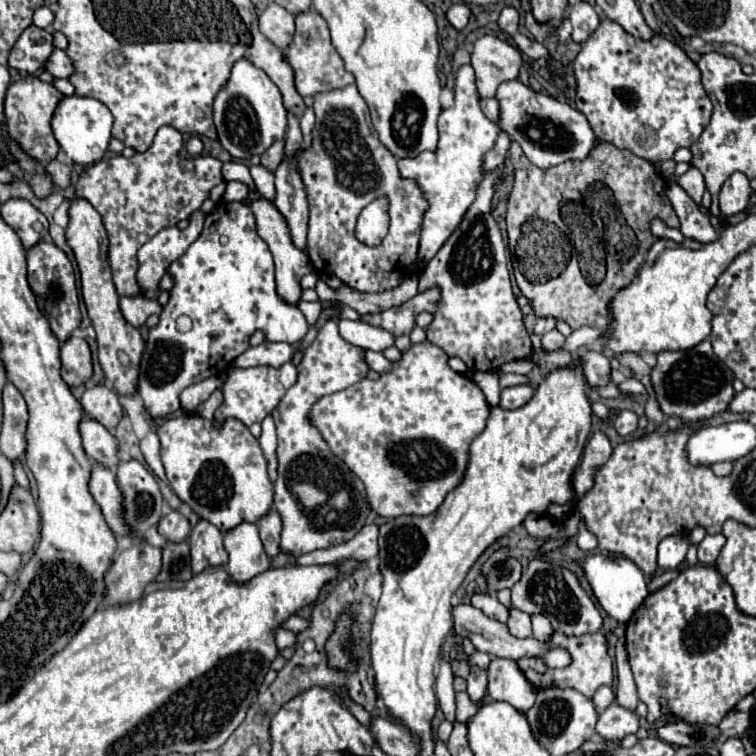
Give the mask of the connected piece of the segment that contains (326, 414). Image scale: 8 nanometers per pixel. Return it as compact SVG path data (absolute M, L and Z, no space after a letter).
M430 341L416 343L404 351L402 359L394 363L388 373L382 373L378 381L362 379L344 391L326 395L310 413L312 423L318 427L330 449L366 485L370 509L384 519L400 515L424 517L434 513L446 495L462 483L470 443L484 431L488 415L490 405L482 389L472 379L452 371L448 355Z

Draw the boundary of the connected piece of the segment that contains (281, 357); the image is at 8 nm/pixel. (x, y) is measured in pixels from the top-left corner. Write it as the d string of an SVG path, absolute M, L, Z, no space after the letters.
M264 341L258 347L250 347L246 349L240 357L234 359L236 367L256 367L256 365L270 365L270 367L280 367L284 363L288 363L294 355L292 345L288 343L272 343L272 341Z

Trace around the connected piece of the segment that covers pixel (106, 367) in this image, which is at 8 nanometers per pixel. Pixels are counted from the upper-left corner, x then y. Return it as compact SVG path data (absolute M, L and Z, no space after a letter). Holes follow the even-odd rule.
M74 199L70 205L70 225L66 227L66 241L74 251L74 257L78 261L80 279L82 279L82 299L88 309L88 317L92 321L92 327L96 329L96 341L98 341L98 361L102 365L102 371L106 375L106 381L122 393L122 395L134 395L136 381L138 381L138 365L144 351L144 339L136 327L132 327L118 307L118 293L112 283L110 267L108 267L108 235L102 225L102 219L98 211L84 199ZM118 351L124 351L128 355L130 365L124 367L118 359Z

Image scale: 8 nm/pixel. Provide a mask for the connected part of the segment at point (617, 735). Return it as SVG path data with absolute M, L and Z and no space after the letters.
M612 703L606 707L604 713L600 713L596 723L596 733L610 741L620 741L630 733L636 733L640 727L638 717L630 709L622 709L618 703Z

